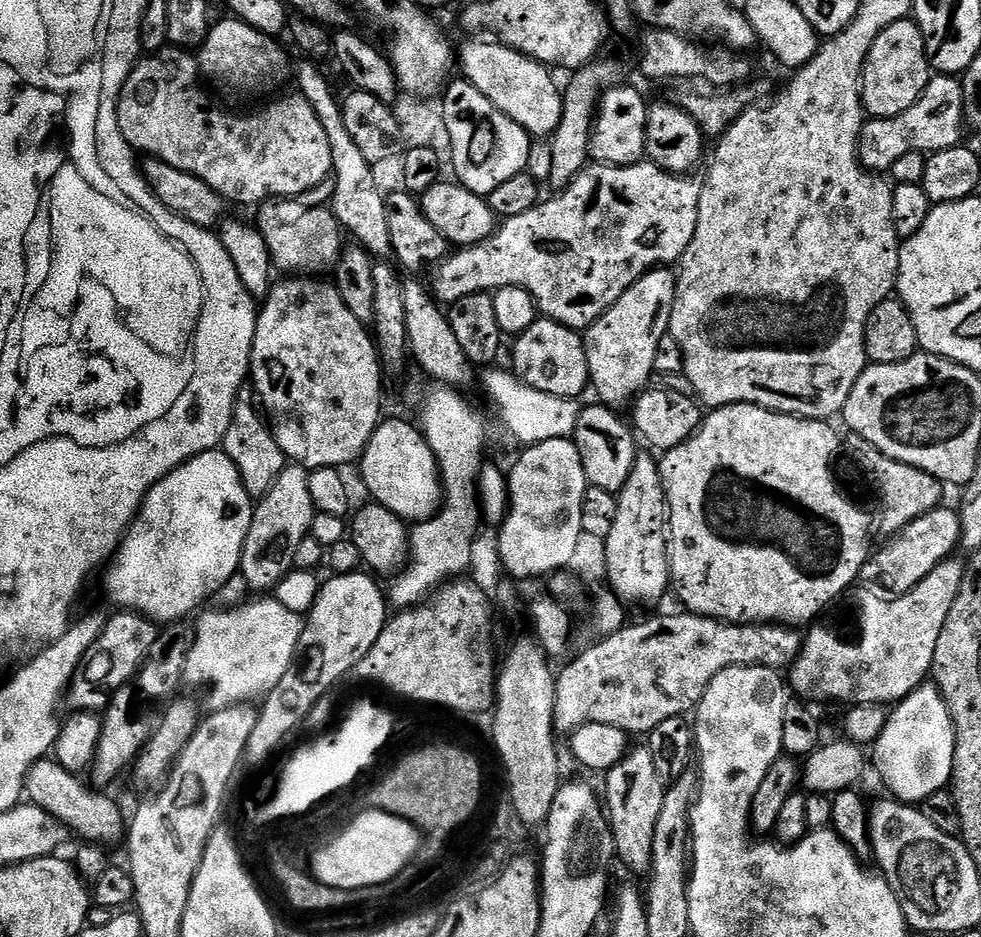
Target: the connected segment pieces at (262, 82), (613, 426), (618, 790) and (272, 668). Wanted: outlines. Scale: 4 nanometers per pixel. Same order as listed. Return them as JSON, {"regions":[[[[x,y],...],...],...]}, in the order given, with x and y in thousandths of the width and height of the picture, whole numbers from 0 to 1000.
{"regions":[[[[245,19],[217,25],[202,51],[204,76],[224,94],[233,94],[236,98],[265,98],[280,85],[287,84],[290,72],[294,68],[288,53],[281,46],[278,39],[255,29]]],[[[611,429],[604,431],[604,435],[592,434],[585,462],[589,485],[593,489],[593,502],[597,502],[597,510],[602,520],[631,527],[638,519],[638,510],[642,510],[642,502],[646,502],[650,486],[649,466],[639,451],[636,454],[628,445],[631,443],[625,436]]],[[[660,796],[645,797],[625,820],[620,821],[615,832],[616,845],[614,841],[614,850],[618,855],[620,880],[624,884],[624,893],[628,900],[628,912],[631,921],[636,921],[644,931],[660,932],[665,924],[667,886],[671,882],[671,872],[675,866],[675,856],[679,844],[679,832],[671,822],[669,807],[665,799]]],[[[280,638],[257,639],[261,640],[242,649],[228,649],[225,653],[205,652],[200,680],[192,696],[187,697],[187,729],[212,734],[212,747],[217,757],[240,756],[269,745],[283,732],[292,715],[296,715],[298,704],[302,703],[311,658],[300,655],[300,651],[292,651]]]]}

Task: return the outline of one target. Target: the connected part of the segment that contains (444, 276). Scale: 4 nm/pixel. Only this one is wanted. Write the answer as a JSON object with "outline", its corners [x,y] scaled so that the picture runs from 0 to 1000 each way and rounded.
{"outline":[[[664,173],[634,176],[600,174],[579,195],[578,201],[566,206],[567,210],[564,213],[557,215],[558,212],[556,212],[554,216],[547,217],[545,222],[536,224],[536,228],[524,228],[517,232],[506,247],[491,258],[470,264],[454,273],[448,282],[443,283],[442,289],[439,291],[439,293],[441,292],[440,303],[438,302],[439,315],[450,326],[459,327],[463,322],[467,322],[467,318],[475,318],[475,314],[484,312],[501,314],[512,305],[532,305],[532,309],[539,312],[546,320],[551,338],[569,344],[578,350],[598,352],[606,343],[614,339],[614,335],[618,331],[622,331],[622,327],[626,327],[626,322],[630,322],[630,318],[634,318],[634,314],[638,314],[638,309],[642,309],[642,305],[646,305],[646,301],[653,299],[665,287],[688,283],[697,274],[699,263],[703,263],[703,254],[707,254],[707,245],[712,241],[712,211],[714,210],[715,193],[713,191],[704,192],[705,190],[701,186],[678,184],[677,180]]]}

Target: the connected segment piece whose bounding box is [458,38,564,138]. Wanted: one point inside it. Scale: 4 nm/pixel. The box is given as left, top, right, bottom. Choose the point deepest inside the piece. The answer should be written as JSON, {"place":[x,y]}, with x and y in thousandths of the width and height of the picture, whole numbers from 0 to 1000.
{"place":[532,94]}

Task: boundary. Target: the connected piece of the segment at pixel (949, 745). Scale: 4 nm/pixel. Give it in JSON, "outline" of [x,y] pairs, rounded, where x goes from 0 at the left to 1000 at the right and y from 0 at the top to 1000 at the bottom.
{"outline":[[[943,728],[904,761],[902,777],[888,795],[887,805],[906,846],[920,857],[938,860],[948,847],[969,838],[973,799],[975,780],[964,749],[953,729]]]}

